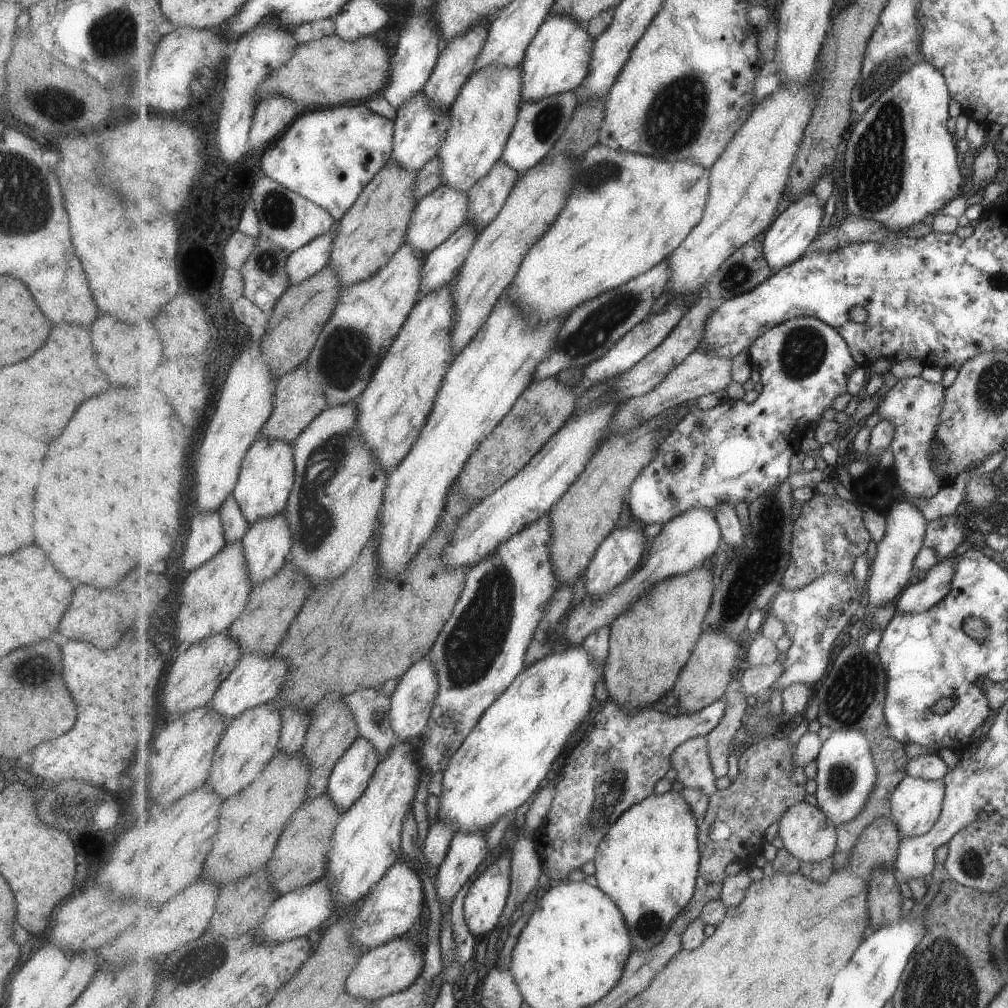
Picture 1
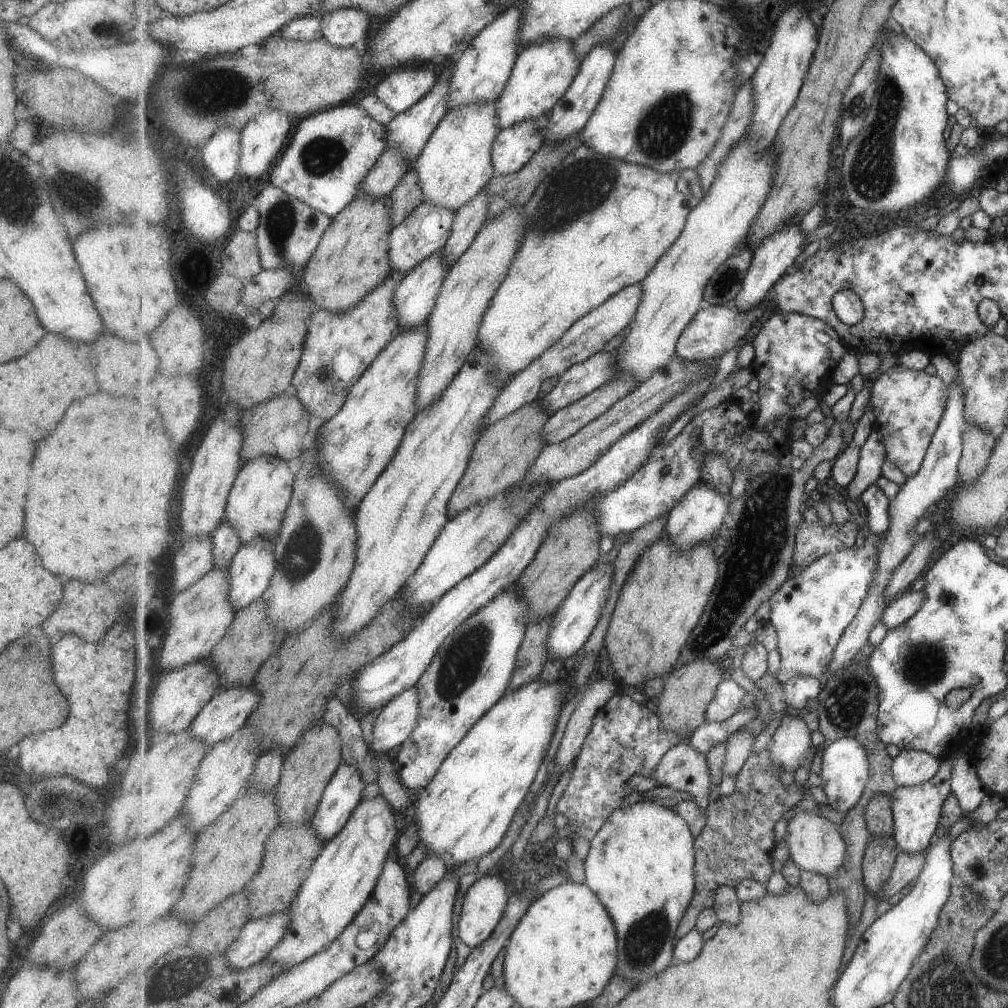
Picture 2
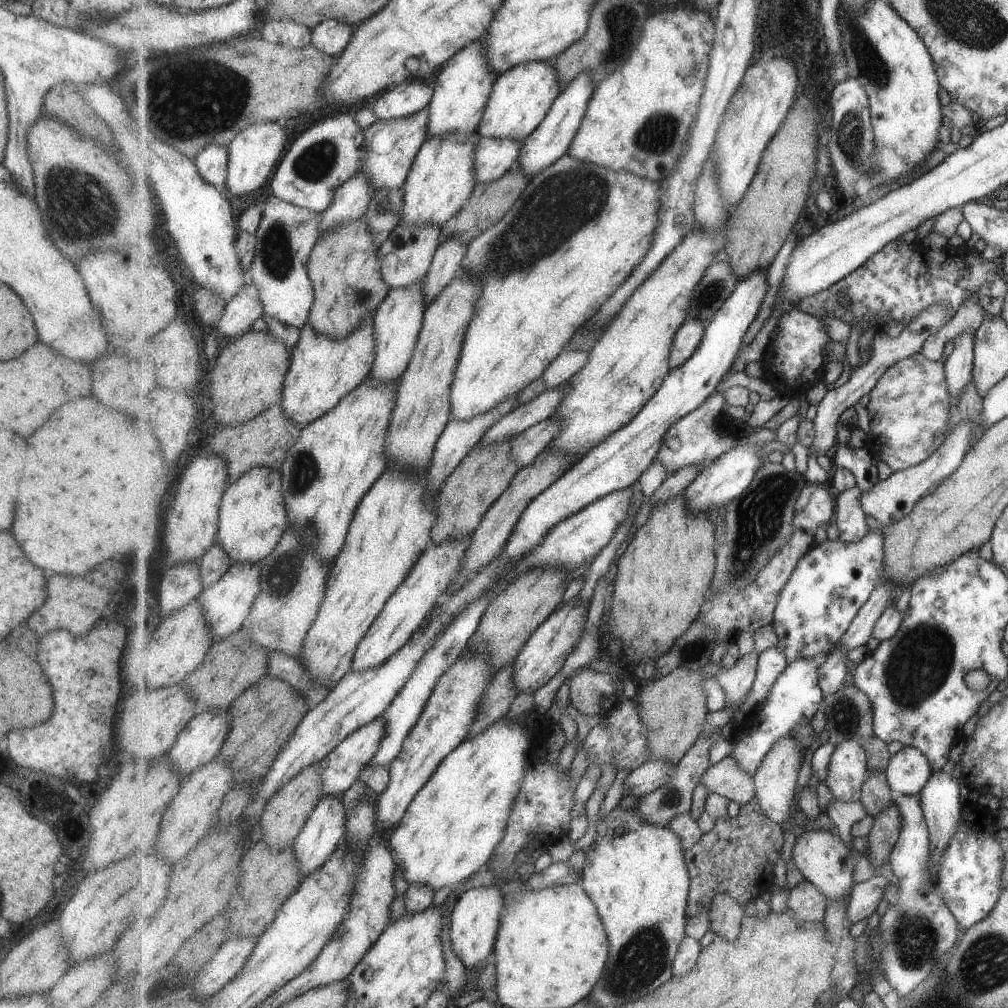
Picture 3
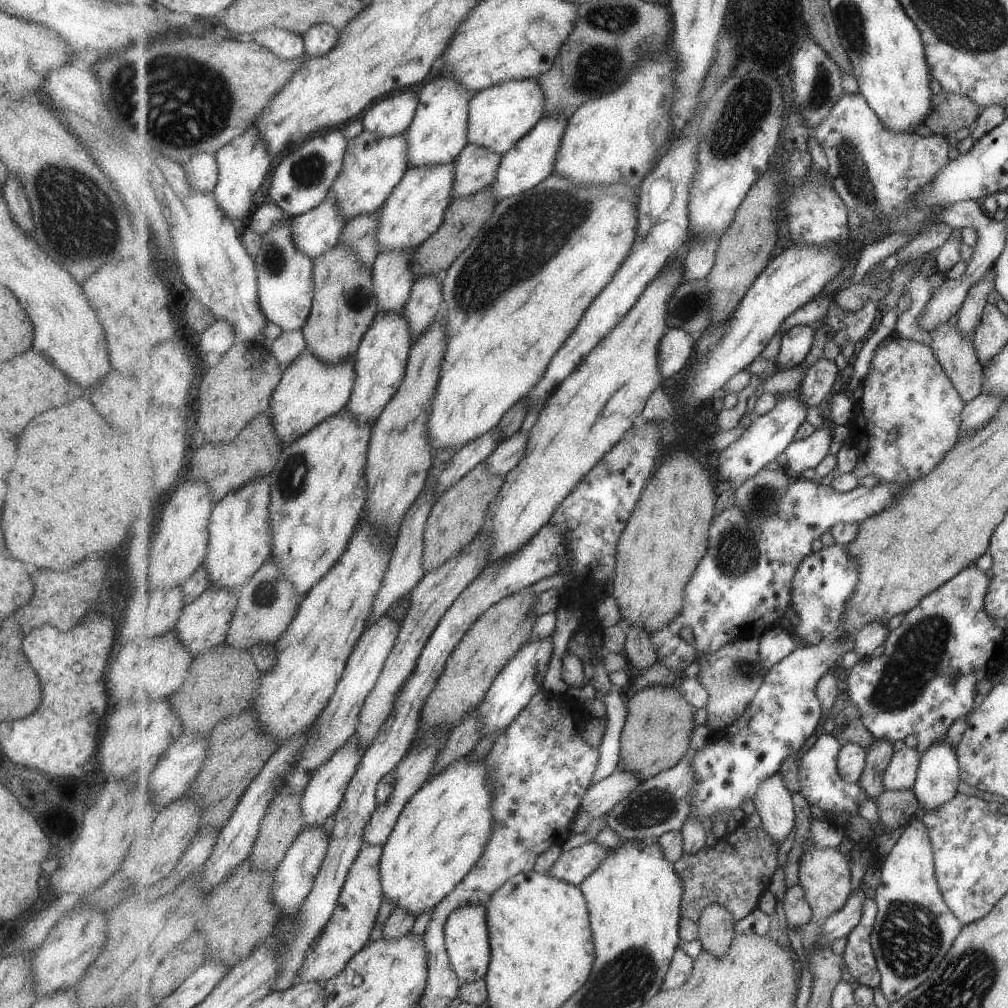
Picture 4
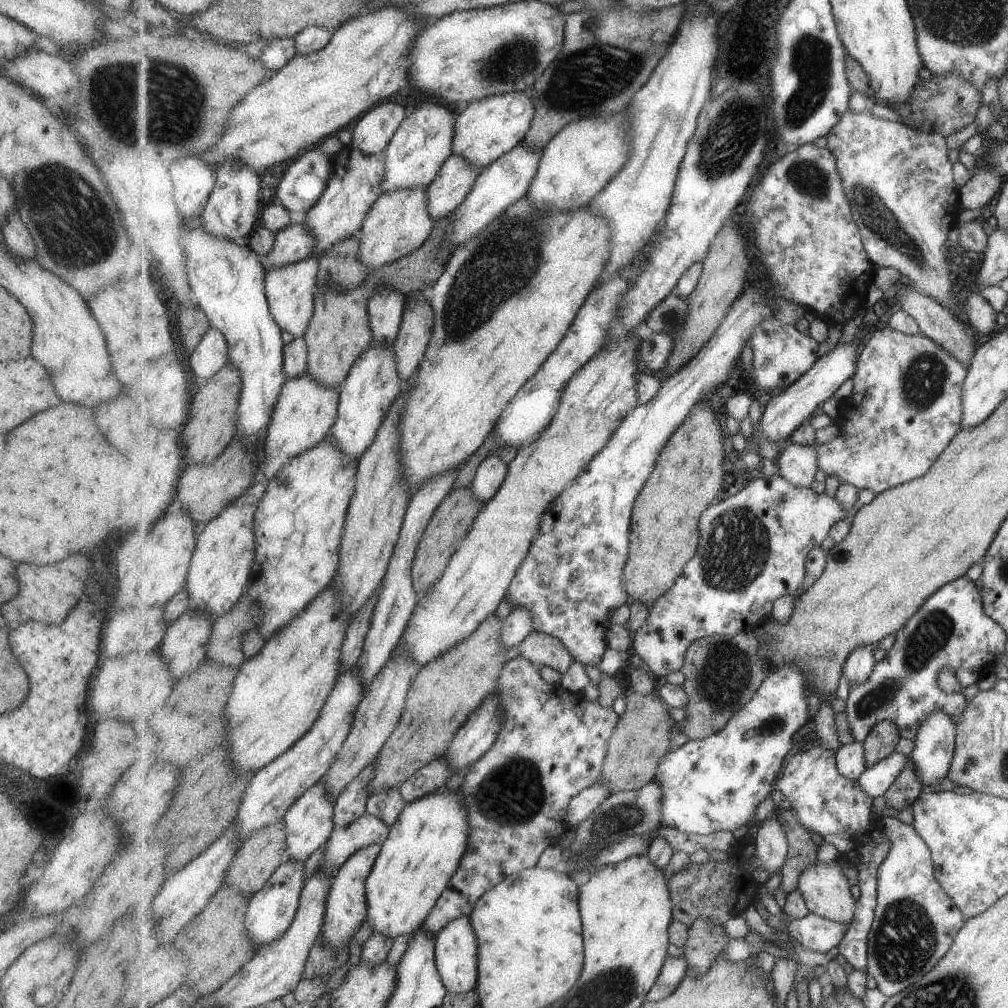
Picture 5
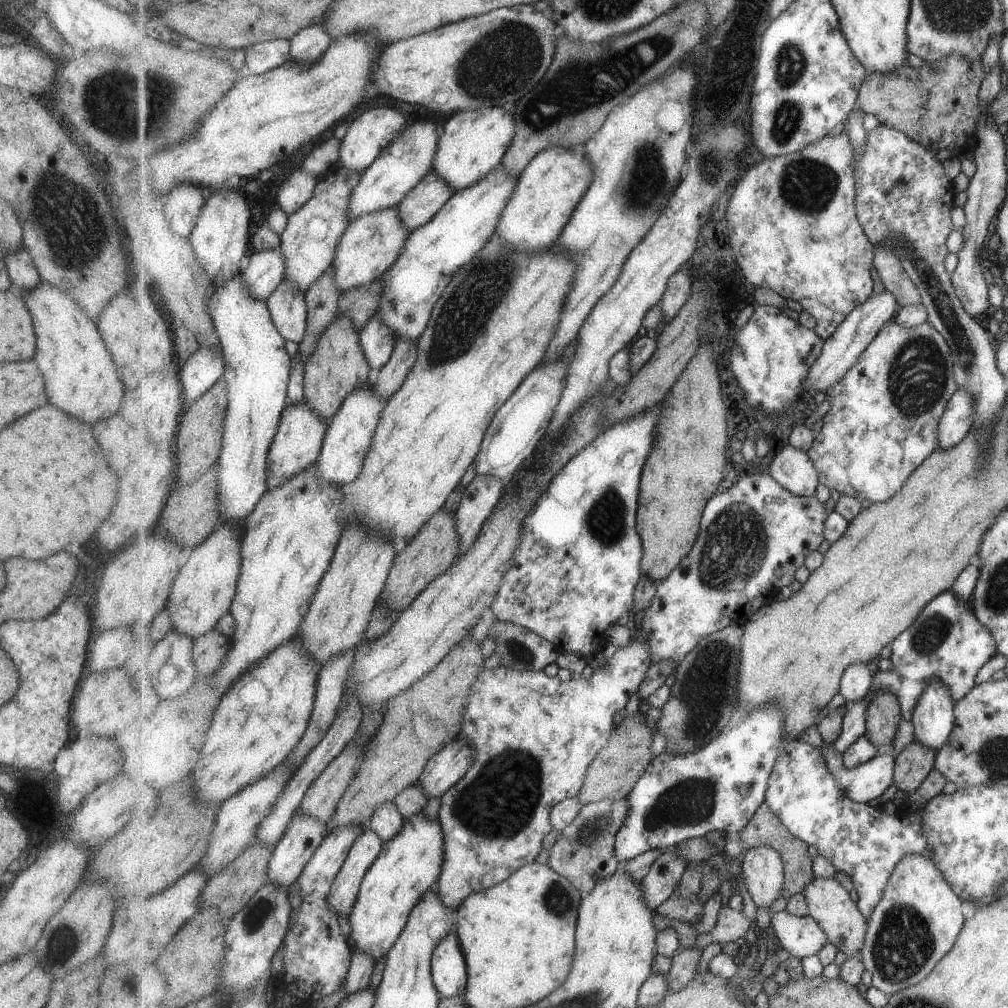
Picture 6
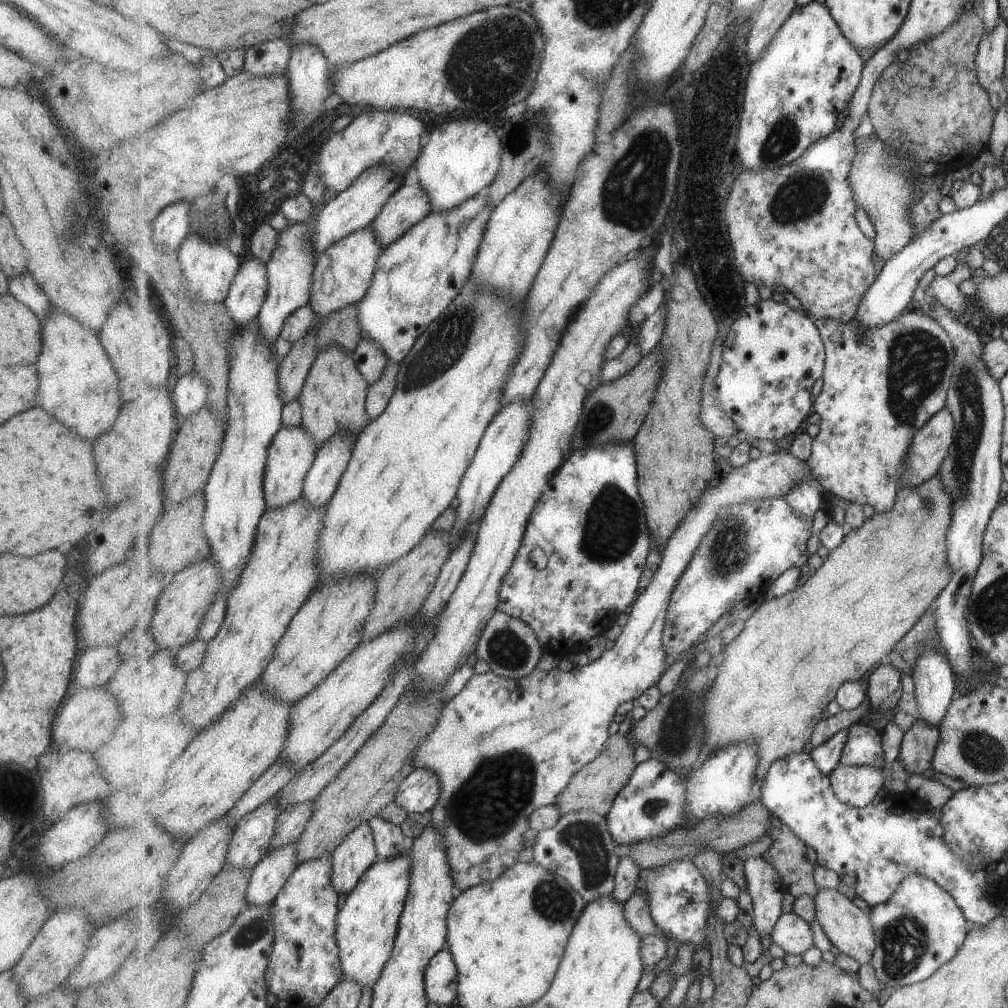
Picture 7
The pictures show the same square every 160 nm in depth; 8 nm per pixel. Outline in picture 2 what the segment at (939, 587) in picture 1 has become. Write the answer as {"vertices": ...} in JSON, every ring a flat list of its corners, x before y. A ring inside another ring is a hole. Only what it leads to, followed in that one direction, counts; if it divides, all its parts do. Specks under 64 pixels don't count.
{"vertices":[[924,589,920,591,907,590,901,593,897,598,893,599,887,610,882,616,881,622,887,626,888,630,901,626,903,622,915,616,927,600,927,593]]}

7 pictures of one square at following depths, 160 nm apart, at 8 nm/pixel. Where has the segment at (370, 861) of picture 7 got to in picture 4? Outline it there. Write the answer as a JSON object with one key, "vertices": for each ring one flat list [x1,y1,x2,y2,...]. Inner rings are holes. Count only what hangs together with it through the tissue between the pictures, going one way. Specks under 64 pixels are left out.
{"vertices":[[367,845,357,857,355,864,349,871,349,876,341,891,337,908,316,938,315,944,308,950,304,964,294,978,294,984,303,983,326,983,338,974,352,961,352,958,365,948,365,944,371,938,373,926,379,916,379,908,383,904,384,882,381,876,381,861,384,854,384,846]]}

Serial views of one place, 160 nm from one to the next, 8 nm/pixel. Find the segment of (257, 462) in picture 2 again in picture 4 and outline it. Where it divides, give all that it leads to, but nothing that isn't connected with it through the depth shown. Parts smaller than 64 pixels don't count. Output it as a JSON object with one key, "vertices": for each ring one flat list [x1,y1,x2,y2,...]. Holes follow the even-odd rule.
{"vertices":[[270,475,254,478,239,490,231,491,223,500,215,504,212,520,209,523,209,550,203,566,210,578,210,587,239,589,249,582,254,574,269,560,274,549,274,530,272,529,272,482]]}

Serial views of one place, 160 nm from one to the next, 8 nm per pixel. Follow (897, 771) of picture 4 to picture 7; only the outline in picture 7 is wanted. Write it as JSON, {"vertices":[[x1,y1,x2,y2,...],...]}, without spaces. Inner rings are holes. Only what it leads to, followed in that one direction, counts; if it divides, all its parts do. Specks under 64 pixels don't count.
{"vertices":[[840,763,830,774,835,794,854,807,864,807,881,792,885,774,879,767,851,766]]}

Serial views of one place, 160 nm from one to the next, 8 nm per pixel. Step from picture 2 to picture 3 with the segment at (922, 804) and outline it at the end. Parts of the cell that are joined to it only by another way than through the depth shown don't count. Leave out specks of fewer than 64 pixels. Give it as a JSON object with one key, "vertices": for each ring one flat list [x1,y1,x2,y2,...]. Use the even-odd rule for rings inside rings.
{"vertices":[[900,795,895,799,903,814,903,832,893,853,890,865,897,877,897,902,891,904,882,916,879,928,883,938,882,966,888,982,904,1001,917,986,937,972,935,964,955,944,960,933,951,911,939,895,936,883,931,882,931,850,929,824,921,808,921,796]]}

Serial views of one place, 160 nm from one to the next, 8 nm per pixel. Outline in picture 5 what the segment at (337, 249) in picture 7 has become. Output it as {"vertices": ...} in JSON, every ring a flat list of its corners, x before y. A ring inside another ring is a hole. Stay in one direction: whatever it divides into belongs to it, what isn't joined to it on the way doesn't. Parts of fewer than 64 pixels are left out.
{"vertices":[[427,187,405,188,387,192,373,204,359,235,359,260,370,270,397,262,418,250,430,237,435,229,433,218,427,208]]}

